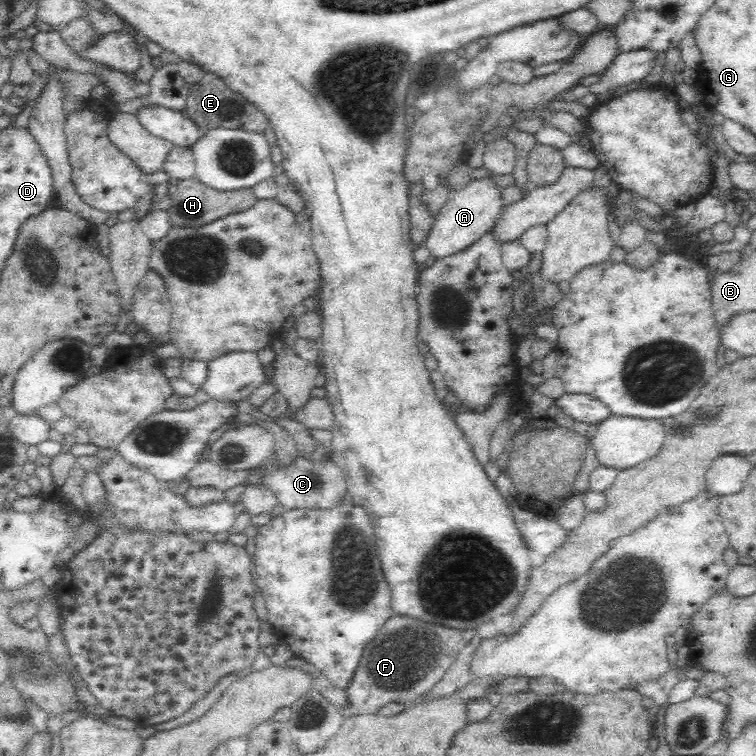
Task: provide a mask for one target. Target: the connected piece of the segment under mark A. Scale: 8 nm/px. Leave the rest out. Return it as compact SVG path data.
M492 175L479 179L470 179L466 186L455 190L447 204L435 215L432 228L424 245L430 249L430 254L436 259L460 252L488 233L494 221L499 217L504 208L504 188L496 182Z

